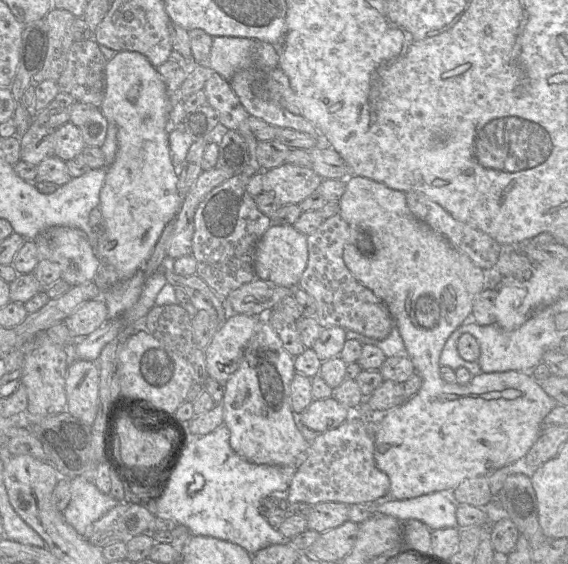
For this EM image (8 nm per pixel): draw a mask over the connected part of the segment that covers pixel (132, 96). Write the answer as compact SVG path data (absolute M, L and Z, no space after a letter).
M120 51L116 56L106 64L106 90L100 111L107 119L108 123L115 123L117 132L117 152L113 162L106 168L106 176L100 192L99 209L104 219L104 231L98 237L96 254L101 260L100 268L95 275L93 281L101 290L107 290L118 281L130 278L138 269L144 267L146 261L151 256L154 246L156 245L164 227L168 222L176 218L182 204L182 199L178 193L178 174L175 169L169 148L169 134L177 127L169 121L169 113L171 111L171 99L167 93L166 84L150 61L141 53L135 51Z

